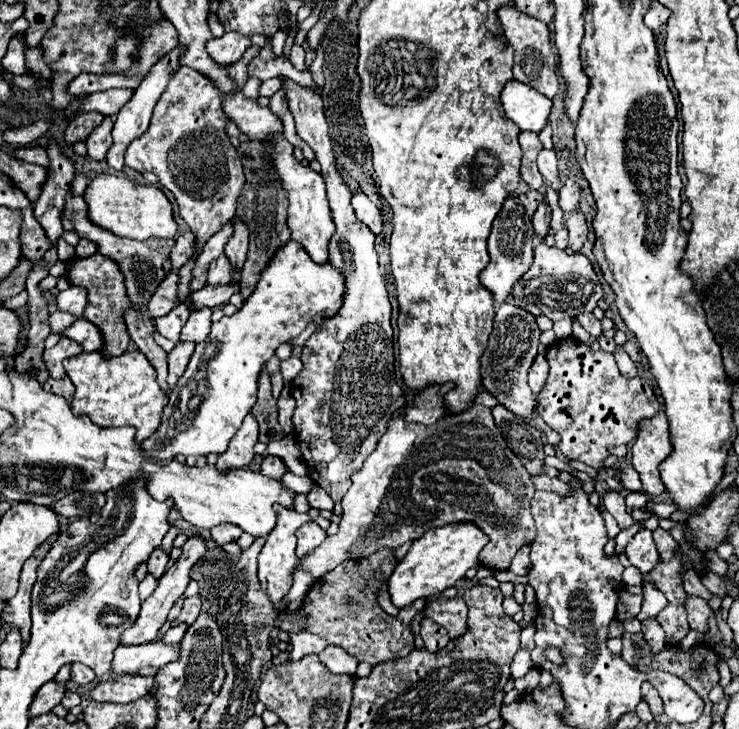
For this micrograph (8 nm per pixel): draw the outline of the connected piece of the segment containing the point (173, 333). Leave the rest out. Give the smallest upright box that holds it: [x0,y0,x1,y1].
[155,304,191,342]

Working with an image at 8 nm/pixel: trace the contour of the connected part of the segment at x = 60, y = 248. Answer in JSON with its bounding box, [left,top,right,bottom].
[57,238,75,262]

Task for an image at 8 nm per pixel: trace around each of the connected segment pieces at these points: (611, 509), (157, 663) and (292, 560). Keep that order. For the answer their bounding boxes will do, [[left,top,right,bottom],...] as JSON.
[[603,492,635,530],[111,640,179,674],[257,504,331,612]]

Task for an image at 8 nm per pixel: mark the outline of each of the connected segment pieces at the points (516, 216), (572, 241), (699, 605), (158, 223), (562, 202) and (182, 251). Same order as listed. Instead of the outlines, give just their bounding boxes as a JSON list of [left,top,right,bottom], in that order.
[[479,198,535,304],[567,212,589,252],[687,596,711,634],[85,174,177,240],[559,180,581,212],[171,232,195,268]]

